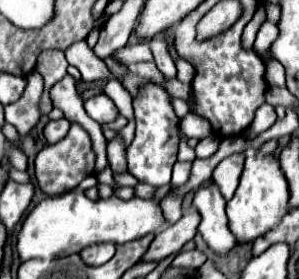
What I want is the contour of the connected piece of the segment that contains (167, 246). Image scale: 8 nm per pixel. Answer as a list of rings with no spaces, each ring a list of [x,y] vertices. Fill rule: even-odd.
[[[191,207],[187,213],[183,213],[183,217],[175,225],[167,227],[163,233],[155,237],[155,241],[147,249],[147,255],[143,255],[143,261],[161,261],[171,253],[173,255],[179,253],[185,247],[185,243],[189,243],[195,237],[199,223],[201,215],[197,209]]]

